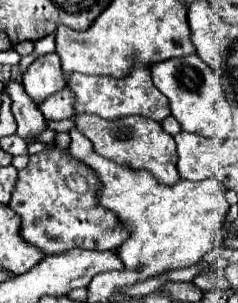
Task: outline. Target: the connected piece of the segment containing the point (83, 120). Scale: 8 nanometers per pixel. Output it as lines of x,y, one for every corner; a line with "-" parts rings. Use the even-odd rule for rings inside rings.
78,114
76,128
94,144
94,152
114,160
116,164
124,164
132,170
146,170
150,172
158,182
172,186
180,180
180,172
176,168
178,154
176,154
176,142
170,134
162,130
162,126
156,120
144,118
144,116
124,116
120,120
104,120
94,114

